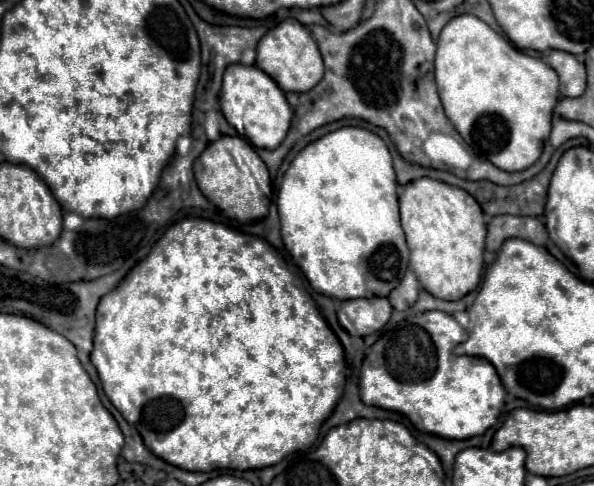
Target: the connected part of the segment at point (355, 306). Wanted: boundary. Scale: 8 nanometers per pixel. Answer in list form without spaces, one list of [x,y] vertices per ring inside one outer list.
[[[386,297],[348,299],[342,303],[337,317],[340,325],[351,335],[366,337],[380,331],[392,315],[392,305]]]

